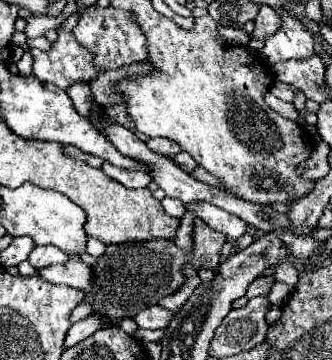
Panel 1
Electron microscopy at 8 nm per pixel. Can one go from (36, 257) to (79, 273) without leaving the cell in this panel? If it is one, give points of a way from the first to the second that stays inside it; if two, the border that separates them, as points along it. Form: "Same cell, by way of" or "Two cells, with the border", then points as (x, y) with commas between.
Two cells, with the border (38, 270), (42, 268), (47, 268), (48, 266), (65, 264), (71, 257)

